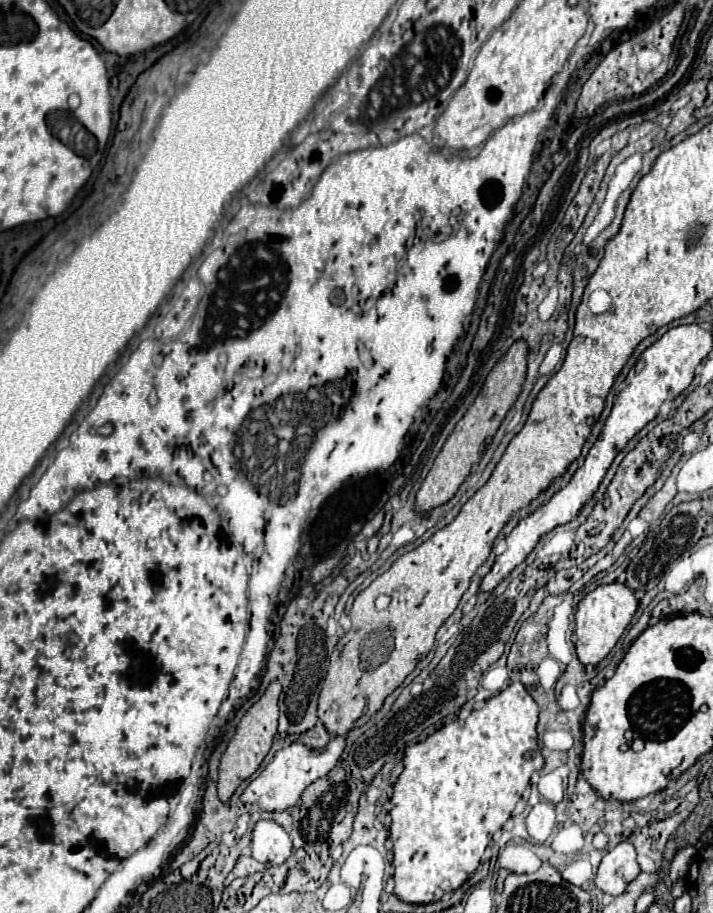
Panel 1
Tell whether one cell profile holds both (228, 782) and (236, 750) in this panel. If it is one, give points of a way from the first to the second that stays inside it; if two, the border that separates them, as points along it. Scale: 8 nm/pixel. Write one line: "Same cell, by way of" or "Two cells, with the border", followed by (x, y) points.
Same cell, by way of (231, 766)

